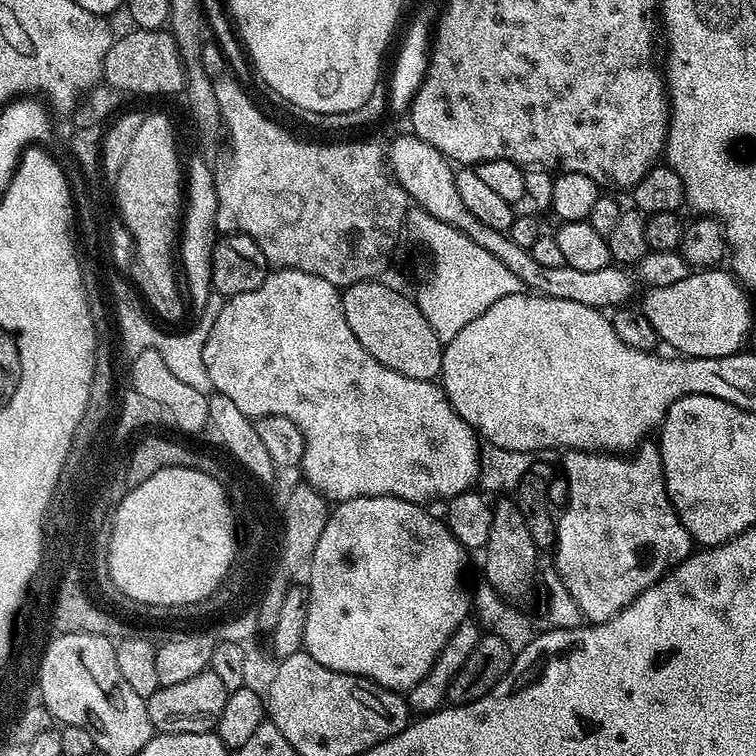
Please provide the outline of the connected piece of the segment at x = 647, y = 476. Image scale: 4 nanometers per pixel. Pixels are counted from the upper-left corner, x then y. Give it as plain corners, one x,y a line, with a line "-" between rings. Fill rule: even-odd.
645,442
631,454
568,450
563,453
563,456
564,476
568,479
568,505
565,506
564,513
559,513
556,516
556,543
554,545
554,553
556,552
556,572
560,575
559,583
568,591
570,598
574,598
581,617
587,623
601,624
610,618
614,618
614,614
618,614
627,604
634,602
634,598
638,594
642,594
642,590
654,586
654,582
658,582
666,573
677,568
682,561
687,560
694,551
694,541
691,534
682,526
682,522
678,518
678,514
668,497
660,449
655,443

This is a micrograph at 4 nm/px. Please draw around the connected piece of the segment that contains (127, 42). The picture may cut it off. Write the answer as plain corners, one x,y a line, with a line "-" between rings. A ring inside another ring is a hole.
136,28
125,36
117,35
110,46
110,54
104,59
103,83
116,88
121,94
133,92
136,96
172,96
186,88
184,60
172,37
164,28
146,30

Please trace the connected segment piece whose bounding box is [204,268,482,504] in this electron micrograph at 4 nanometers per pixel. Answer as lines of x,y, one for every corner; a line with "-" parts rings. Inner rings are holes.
277,268
269,271
268,277
262,282
262,286
258,286
258,290
246,290
246,294
227,297
220,305
214,330
204,347
204,361
213,389
226,394
226,398
230,398
230,402
234,402
234,406
238,406
242,414
253,418
282,414
282,418
290,418
290,422
294,422
294,426
302,430
304,457
299,467
308,475
306,482
329,501
353,500
359,496
393,496
399,500
408,500
412,504
424,504
429,502
428,500
447,502
452,497
469,491
479,481
482,440
476,429
471,428
456,413
439,383
406,378
406,374
398,374
398,370
382,366
382,362
378,362
374,354
366,354
366,350
362,350
362,342
354,338
354,330
350,330
346,322
346,314
342,310
341,289
326,282
326,278
318,278
318,274
306,274
293,268

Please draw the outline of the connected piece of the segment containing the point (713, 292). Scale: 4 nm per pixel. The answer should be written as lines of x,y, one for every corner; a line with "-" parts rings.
715,267
689,271
682,282
648,288
644,301
639,301
640,311
646,314
661,341
673,348
673,353
693,360
722,358
733,356
747,345
744,343
752,328
753,297
731,271
720,271
724,270

